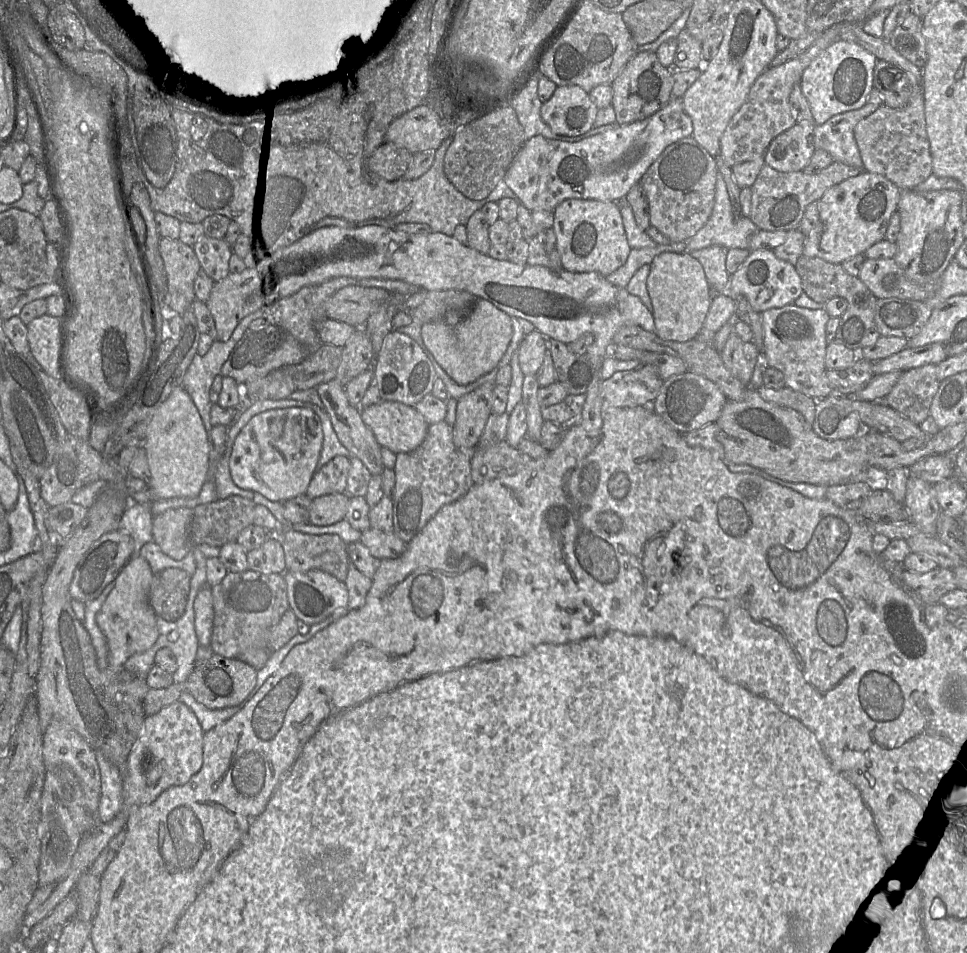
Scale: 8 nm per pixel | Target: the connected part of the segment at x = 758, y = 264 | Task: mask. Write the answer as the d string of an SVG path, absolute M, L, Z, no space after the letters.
M764 249L749 253L738 270L731 275L730 286L725 294L734 300L744 296L755 311L762 313L772 308L794 304L802 293L801 279L795 266L777 258L773 250Z

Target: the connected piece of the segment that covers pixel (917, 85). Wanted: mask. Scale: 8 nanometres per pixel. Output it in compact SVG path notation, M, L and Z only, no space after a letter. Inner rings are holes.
M840 22L839 34L840 38L849 42L854 42L868 52L875 55L878 59L891 62L901 67L910 77L912 84L912 93L907 104L901 108L890 108L885 104L880 105L869 116L860 120L854 128L854 137L859 148L859 152L863 161L863 170L871 173L880 174L892 183L902 189L915 189L916 186L926 181L932 173L932 158L930 153L930 143L926 131L925 120L925 103L922 86L922 68L914 65L902 55L900 55L887 40L872 36L862 29L862 22Z

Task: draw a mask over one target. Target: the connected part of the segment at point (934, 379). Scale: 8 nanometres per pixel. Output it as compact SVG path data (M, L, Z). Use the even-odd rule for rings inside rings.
M937 365L906 370L882 402L920 425L929 417L930 406L940 382Z

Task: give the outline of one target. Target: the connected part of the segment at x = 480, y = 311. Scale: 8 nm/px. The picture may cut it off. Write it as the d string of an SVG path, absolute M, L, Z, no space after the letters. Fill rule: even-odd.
M476 299L466 313L424 323L421 337L428 351L458 384L472 383L497 367L512 337L511 317L485 299Z

